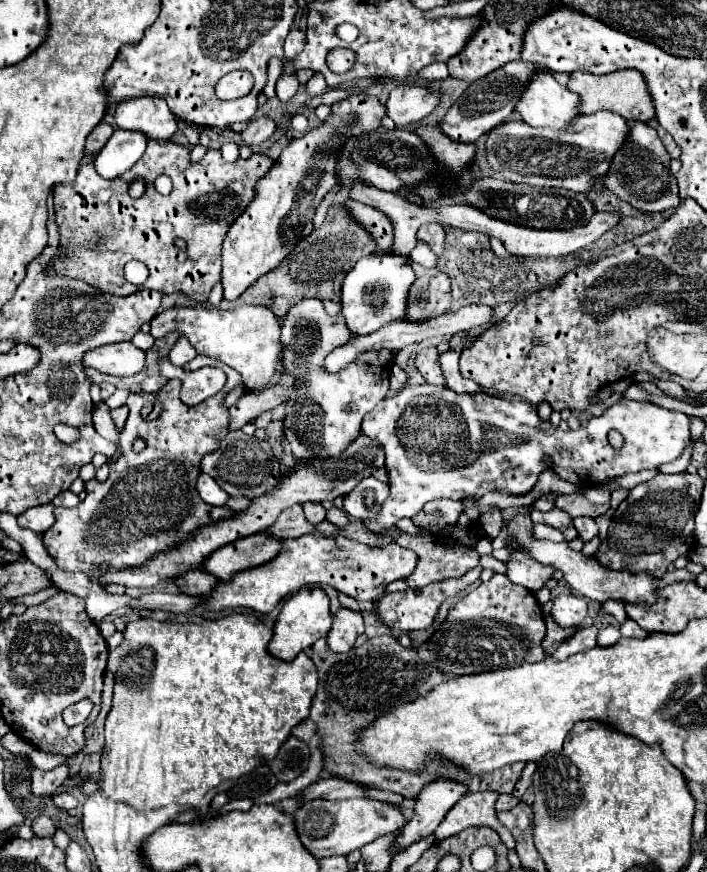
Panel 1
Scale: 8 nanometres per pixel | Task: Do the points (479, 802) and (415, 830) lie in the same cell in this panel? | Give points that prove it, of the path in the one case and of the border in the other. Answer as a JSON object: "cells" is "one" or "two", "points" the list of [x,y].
{"cells":"two","points":[[434,834],[438,825],[444,820],[446,813],[467,792]]}

